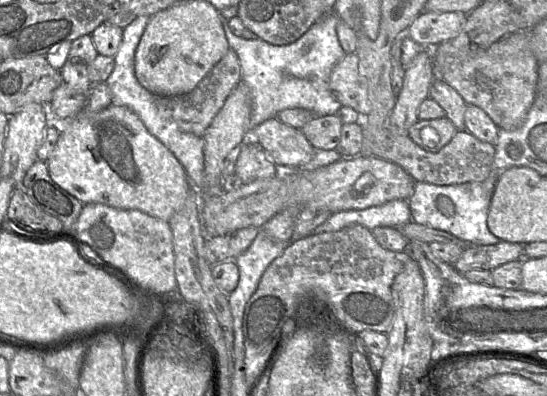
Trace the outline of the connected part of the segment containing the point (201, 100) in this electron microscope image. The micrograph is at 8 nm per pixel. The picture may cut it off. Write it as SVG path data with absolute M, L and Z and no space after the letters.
M229 48L223 58L192 91L177 96L157 96L156 105L181 130L202 137L227 98L240 82L241 66L239 58L236 52Z

